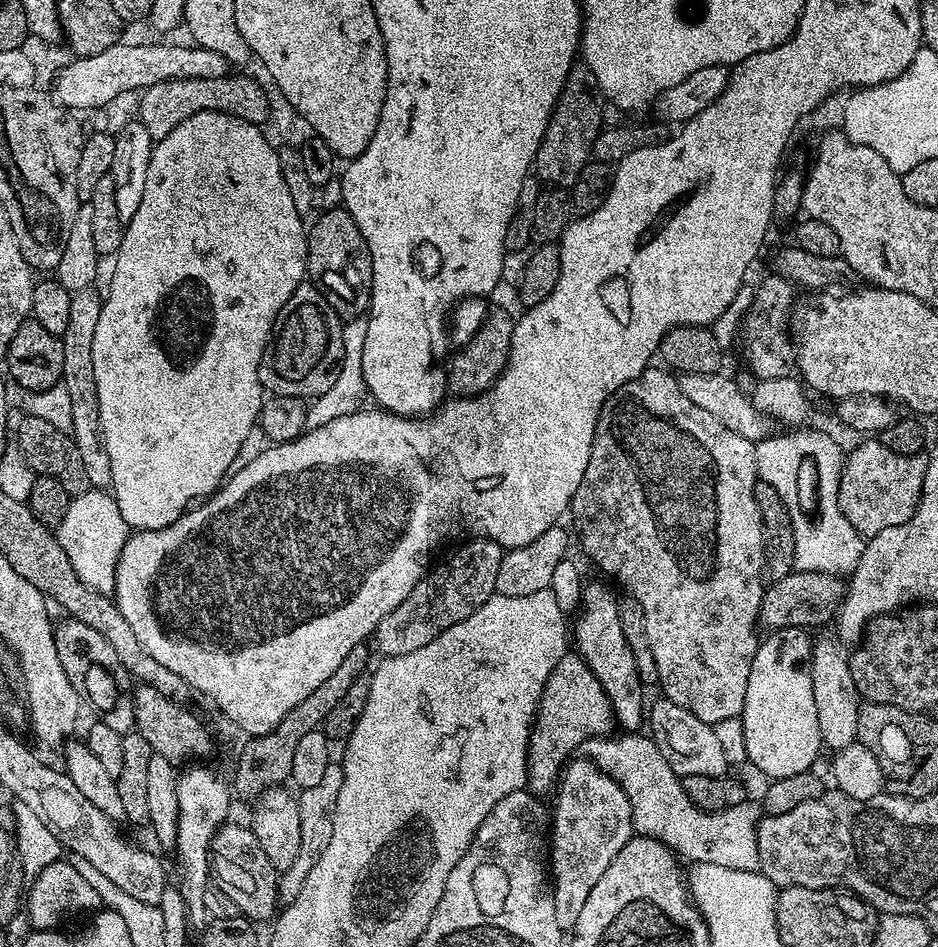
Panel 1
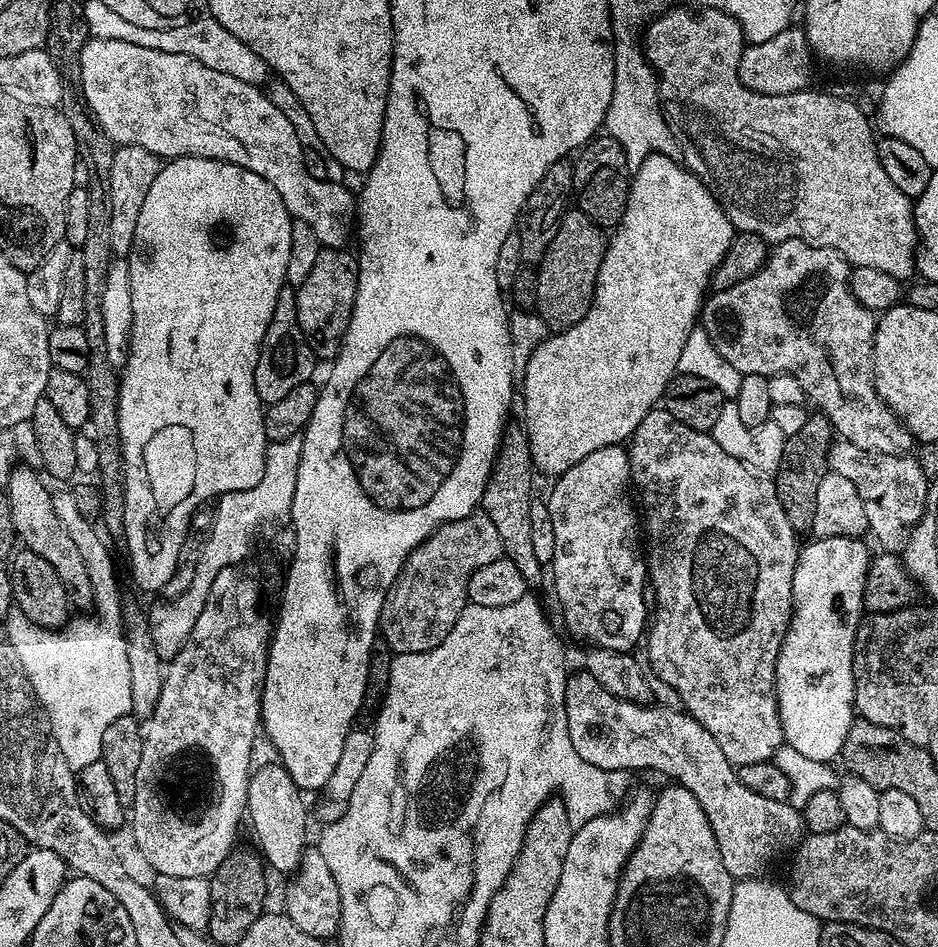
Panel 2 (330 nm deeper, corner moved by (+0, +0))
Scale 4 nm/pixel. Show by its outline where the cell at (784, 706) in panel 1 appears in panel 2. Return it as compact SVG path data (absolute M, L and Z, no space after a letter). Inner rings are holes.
M855 536L812 538L800 549L792 587L792 621L776 663L776 701L784 744L798 750L803 757L829 763L844 751L846 730L854 719L856 687L852 669L852 651L856 631L865 615L864 587L868 577L870 551L863 539Z

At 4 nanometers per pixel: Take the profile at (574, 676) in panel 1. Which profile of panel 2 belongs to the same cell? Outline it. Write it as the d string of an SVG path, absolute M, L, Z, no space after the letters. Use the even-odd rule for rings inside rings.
M574 671L569 675L564 691L564 714L573 737L580 738L585 732L584 740L577 739L574 747L583 754L590 766L598 766L602 770L622 770L629 774L635 768L649 768L652 772L661 772L669 776L669 781L682 785L702 806L706 818L710 822L710 830L714 830L714 838L718 842L718 854L722 854L722 862L731 874L733 881L750 880L759 877L768 868L768 863L784 851L795 849L805 835L804 818L799 808L793 808L788 802L774 798L762 798L762 794L754 794L748 786L742 786L736 768L722 754L718 742L714 742L714 734L706 730L694 717L680 708L661 708L648 704L633 704L631 700L617 700L610 690L606 690L589 672Z

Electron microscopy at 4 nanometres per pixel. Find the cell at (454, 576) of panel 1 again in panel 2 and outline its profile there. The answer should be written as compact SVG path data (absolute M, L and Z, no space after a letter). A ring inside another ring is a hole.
M482 510L471 512L466 518L439 524L406 558L396 584L388 592L380 611L378 632L388 643L389 650L394 654L418 654L434 650L434 646L438 646L446 634L450 634L454 622L458 622L458 614L462 614L465 604L469 603L468 587L474 570L482 570L482 566L490 566L490 562L503 556L504 547L502 538L498 538L498 529Z

